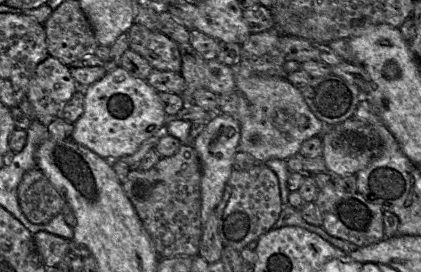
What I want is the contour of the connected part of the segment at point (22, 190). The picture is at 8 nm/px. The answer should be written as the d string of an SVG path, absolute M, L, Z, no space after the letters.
M33 168L23 175L17 188L17 195L21 210L33 224L50 222L57 214L62 214L66 204L62 195L38 168Z

